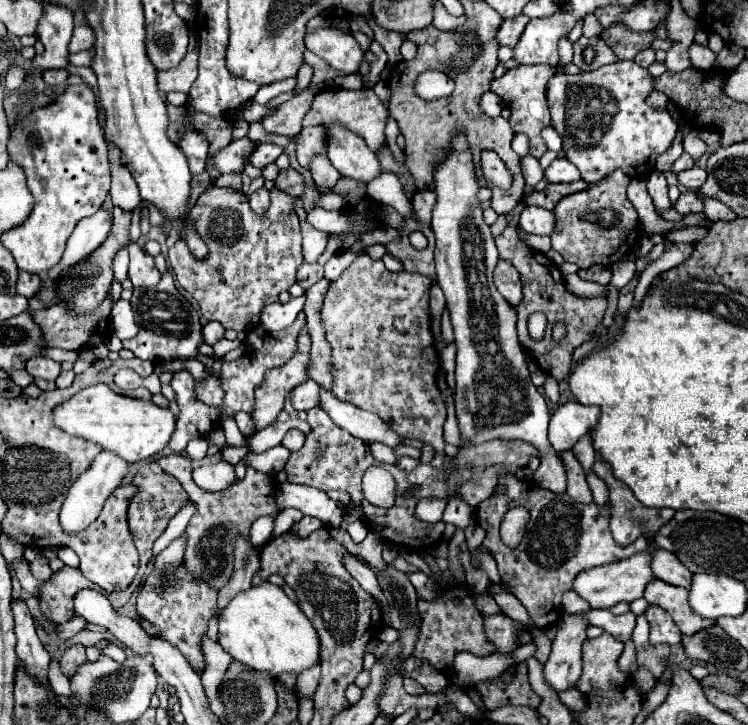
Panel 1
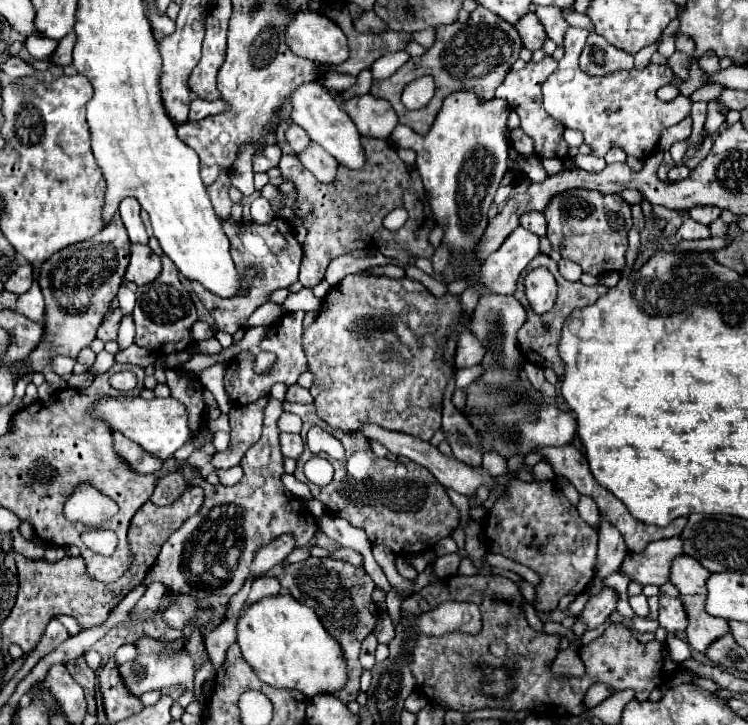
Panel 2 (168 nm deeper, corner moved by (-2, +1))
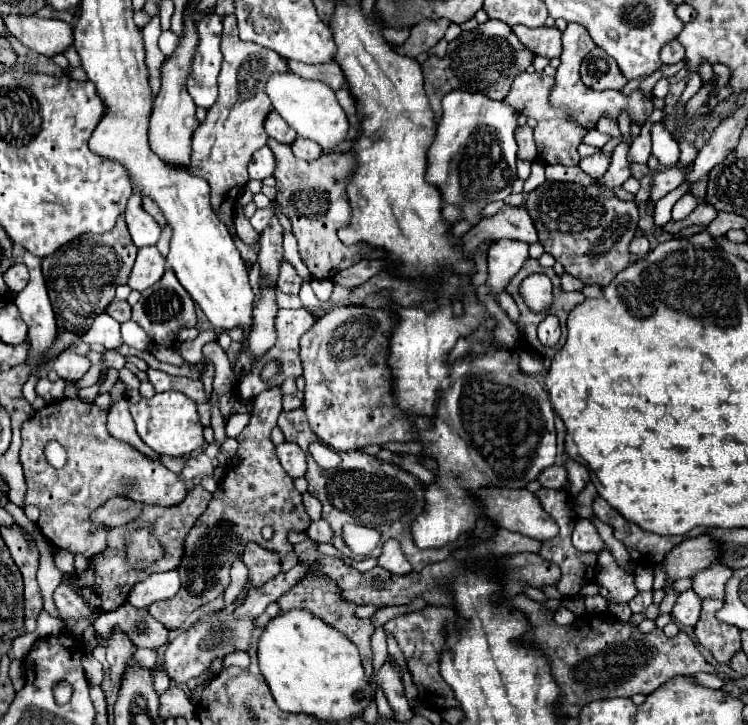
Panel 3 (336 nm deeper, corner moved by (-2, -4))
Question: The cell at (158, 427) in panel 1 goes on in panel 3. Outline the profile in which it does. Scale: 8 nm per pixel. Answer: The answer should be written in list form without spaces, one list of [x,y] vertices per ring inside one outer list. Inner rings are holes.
[[[166,392],[156,394],[154,398],[142,398],[138,404],[130,404],[132,418],[136,422],[138,436],[158,454],[168,456],[186,456],[200,448],[204,440],[204,426],[200,424],[200,416],[196,410],[196,402],[180,392]]]

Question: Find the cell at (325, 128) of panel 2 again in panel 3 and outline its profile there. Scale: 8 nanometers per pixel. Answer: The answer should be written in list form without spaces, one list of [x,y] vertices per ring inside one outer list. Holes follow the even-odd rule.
[[[274,72],[266,82],[266,94],[274,110],[296,130],[298,136],[318,142],[322,148],[338,146],[348,134],[348,120],[340,108],[334,90],[318,80],[302,78],[294,72]]]

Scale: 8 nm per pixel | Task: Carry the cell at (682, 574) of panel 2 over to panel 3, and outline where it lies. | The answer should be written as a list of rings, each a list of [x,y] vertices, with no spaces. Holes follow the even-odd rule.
[[[712,564],[706,572],[698,572],[694,576],[694,592],[702,598],[724,598],[726,580],[730,580],[732,570],[724,568],[724,564]]]

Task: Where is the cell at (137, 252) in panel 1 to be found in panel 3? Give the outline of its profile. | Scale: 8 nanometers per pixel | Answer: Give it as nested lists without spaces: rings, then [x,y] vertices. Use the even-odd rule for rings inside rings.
[[[156,246],[140,248],[136,264],[134,264],[132,274],[128,278],[128,286],[132,290],[144,292],[152,284],[156,284],[164,272],[166,272],[166,264],[164,264],[164,258],[158,252],[158,248]]]

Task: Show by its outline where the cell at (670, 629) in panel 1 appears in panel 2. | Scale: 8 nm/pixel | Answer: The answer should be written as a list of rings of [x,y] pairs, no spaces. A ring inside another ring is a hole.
[[[660,595],[658,623],[660,623],[660,627],[664,627],[668,633],[674,633],[674,635],[680,635],[686,629],[688,621],[686,621],[686,613],[684,613],[684,607],[682,607],[680,599]]]

